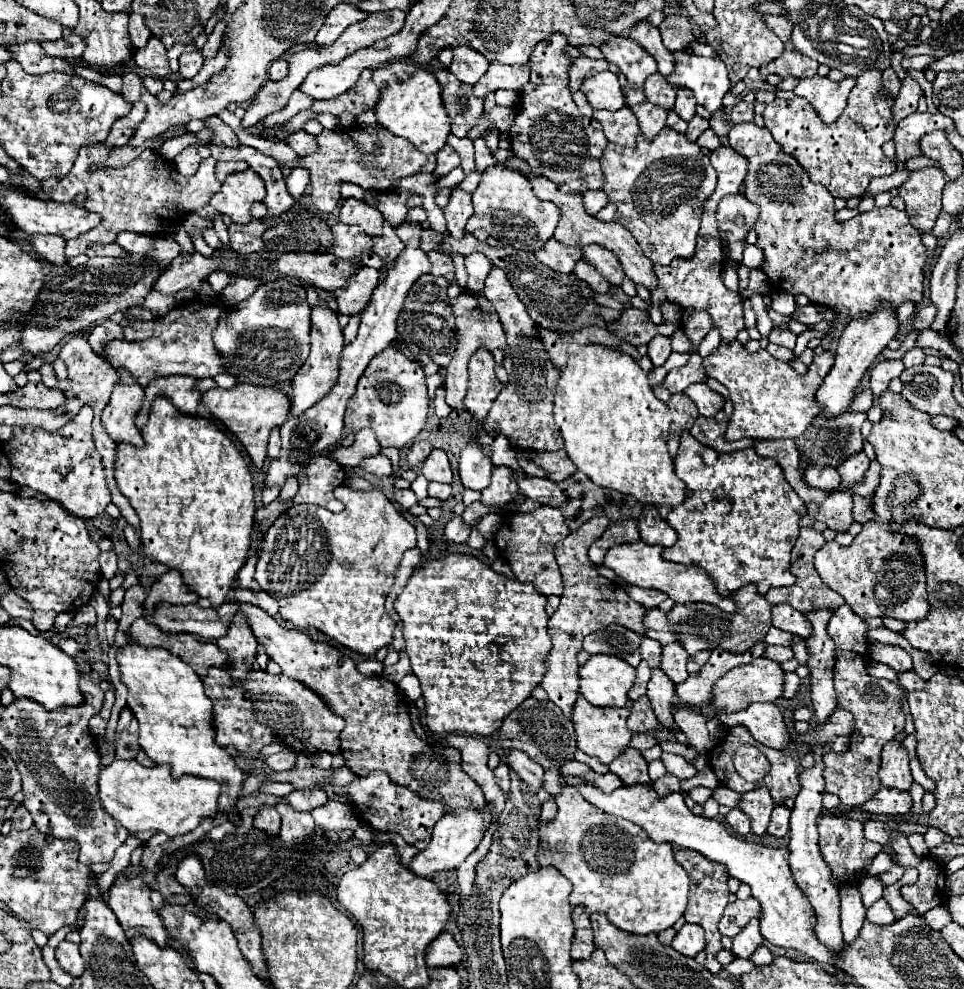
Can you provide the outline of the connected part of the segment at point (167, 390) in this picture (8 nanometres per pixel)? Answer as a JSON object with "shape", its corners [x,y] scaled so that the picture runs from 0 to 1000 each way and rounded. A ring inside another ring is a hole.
{"shape":[[[177,379],[177,381],[169,381],[169,383],[163,383],[163,385],[157,385],[150,391],[148,412],[144,414],[144,418],[140,422],[142,434],[146,434],[152,428],[157,410],[159,410],[159,405],[163,401],[173,401],[192,420],[202,420],[204,418],[204,410],[209,405],[209,397],[202,391],[202,381]]]}

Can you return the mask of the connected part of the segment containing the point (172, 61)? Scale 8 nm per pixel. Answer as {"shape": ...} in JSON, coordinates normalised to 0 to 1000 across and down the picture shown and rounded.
{"shape":[[[182,46],[179,50],[175,50],[175,68],[177,68],[177,74],[186,72],[186,66],[184,66],[186,56],[192,54],[192,52],[198,52],[198,50],[202,50],[202,46]]]}

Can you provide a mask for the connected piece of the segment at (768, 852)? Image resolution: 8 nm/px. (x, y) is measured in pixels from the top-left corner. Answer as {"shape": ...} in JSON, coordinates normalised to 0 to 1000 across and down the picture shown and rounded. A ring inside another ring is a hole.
{"shape":[[[586,786],[588,794],[601,796],[605,806],[621,816],[628,822],[634,822],[638,826],[646,826],[657,830],[659,834],[667,836],[669,842],[682,850],[682,852],[696,852],[698,856],[709,856],[723,860],[731,865],[733,869],[748,873],[756,879],[756,885],[767,889],[769,893],[779,895],[779,901],[783,909],[789,913],[789,945],[800,951],[802,956],[825,960],[839,970],[848,974],[860,974],[866,976],[866,966],[862,966],[856,956],[850,953],[845,947],[845,921],[841,919],[837,907],[831,903],[831,899],[825,895],[818,875],[816,875],[816,856],[794,856],[789,852],[779,852],[760,846],[756,838],[752,838],[752,832],[746,832],[742,828],[731,828],[725,824],[719,824],[719,820],[711,814],[711,808],[706,802],[696,802],[690,806],[684,806],[675,794],[652,794],[652,796],[642,796],[636,802],[626,802],[617,798],[615,794],[596,788],[596,786]]]}

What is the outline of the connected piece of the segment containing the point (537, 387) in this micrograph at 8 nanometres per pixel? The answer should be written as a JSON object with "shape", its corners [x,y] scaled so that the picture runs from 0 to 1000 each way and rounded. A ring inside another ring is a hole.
{"shape":[[[511,270],[509,276],[505,278],[501,298],[511,306],[513,314],[518,316],[518,323],[526,335],[526,347],[528,347],[528,353],[524,355],[524,365],[522,365],[522,371],[528,377],[528,389],[518,397],[505,424],[501,426],[503,436],[518,436],[530,446],[532,452],[540,456],[584,454],[582,438],[574,424],[574,401],[580,385],[580,375],[570,365],[559,345],[555,327],[547,316],[547,310],[543,308],[543,304],[538,304],[534,292],[526,284],[526,278],[518,270]]]}

